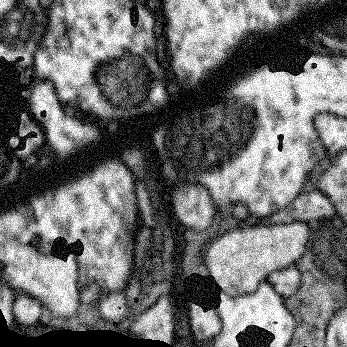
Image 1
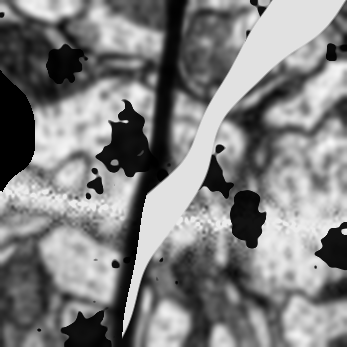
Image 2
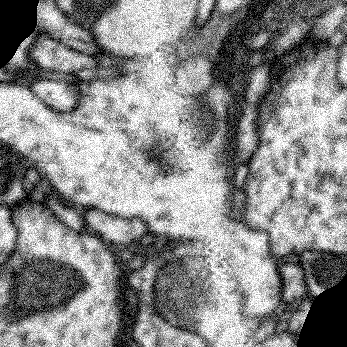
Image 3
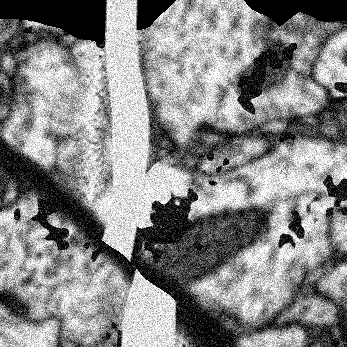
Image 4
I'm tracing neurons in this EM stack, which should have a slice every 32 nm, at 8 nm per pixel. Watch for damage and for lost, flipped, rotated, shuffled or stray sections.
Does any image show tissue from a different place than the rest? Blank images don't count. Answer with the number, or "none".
none

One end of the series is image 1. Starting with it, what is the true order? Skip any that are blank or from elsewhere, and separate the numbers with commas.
1, 4, 3, 2

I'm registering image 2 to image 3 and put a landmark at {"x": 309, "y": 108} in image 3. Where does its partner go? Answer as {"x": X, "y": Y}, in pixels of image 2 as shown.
{"x": 275, "y": 257}

